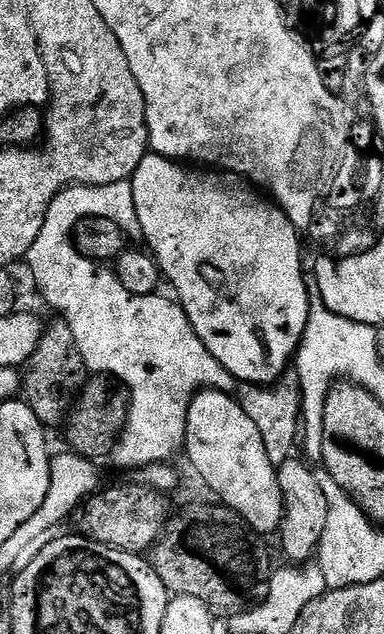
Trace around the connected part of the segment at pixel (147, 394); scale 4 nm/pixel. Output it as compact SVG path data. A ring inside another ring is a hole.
M132 181L116 182L115 184L103 184L102 186L66 186L64 190L59 191L55 196L55 200L51 200L51 204L47 208L47 216L43 220L43 228L39 228L39 237L35 240L35 244L31 244L27 255L27 263L29 262L29 270L33 273L33 282L41 289L41 298L53 310L58 310L60 317L68 322L72 334L75 335L75 342L79 347L80 355L84 358L86 369L93 374L117 378L128 388L130 394L129 414L125 426L125 433L122 434L120 443L111 455L111 462L117 466L122 466L126 472L132 472L140 469L142 466L151 466L156 462L168 463L172 454L181 454L185 444L186 420L189 415L190 404L193 397L204 389L217 390L224 394L234 395L239 388L237 378L231 376L229 372L207 351L206 345L203 344L195 333L193 325L187 320L185 310L182 309L180 303L174 299L167 299L163 294L148 294L147 296L135 296L128 290L123 289L118 281L116 273L108 267L98 264L92 258L85 258L81 255L81 251L75 245L75 231L82 222L86 220L99 220L102 214L109 214L105 221L112 222L114 218L121 218L121 222L133 222L133 212L135 211L135 200L133 199Z

